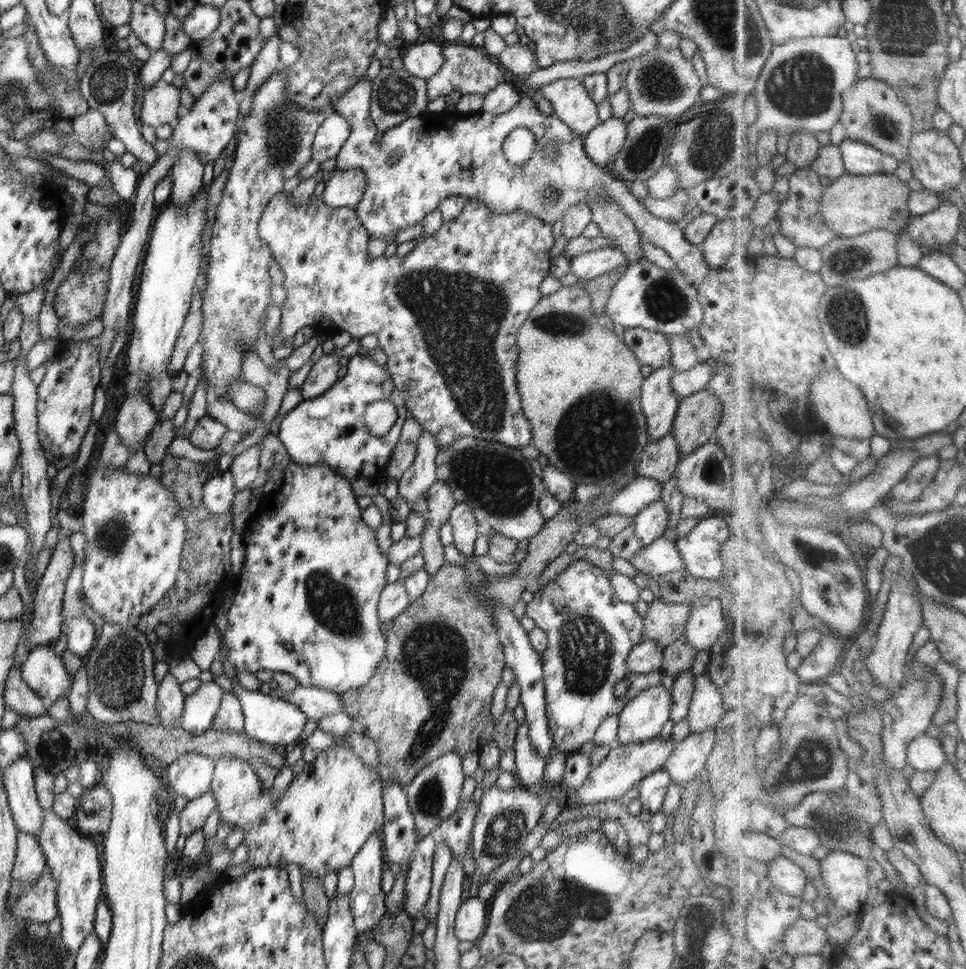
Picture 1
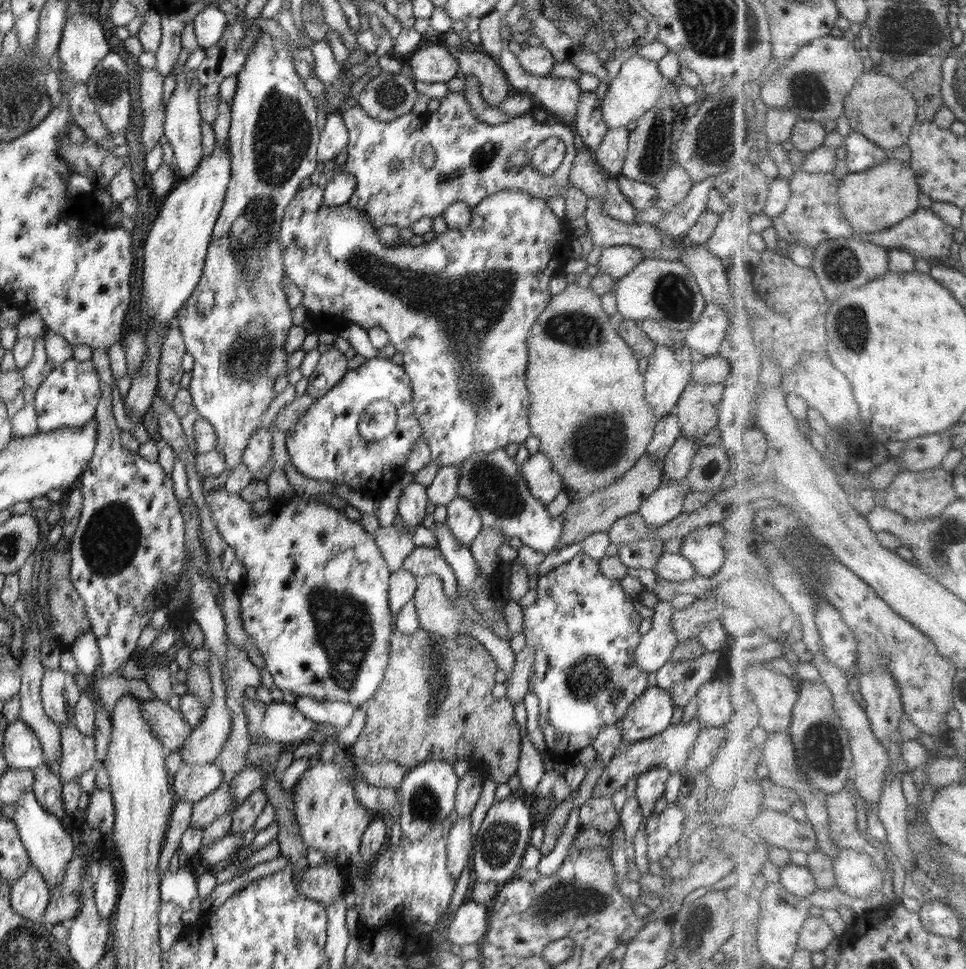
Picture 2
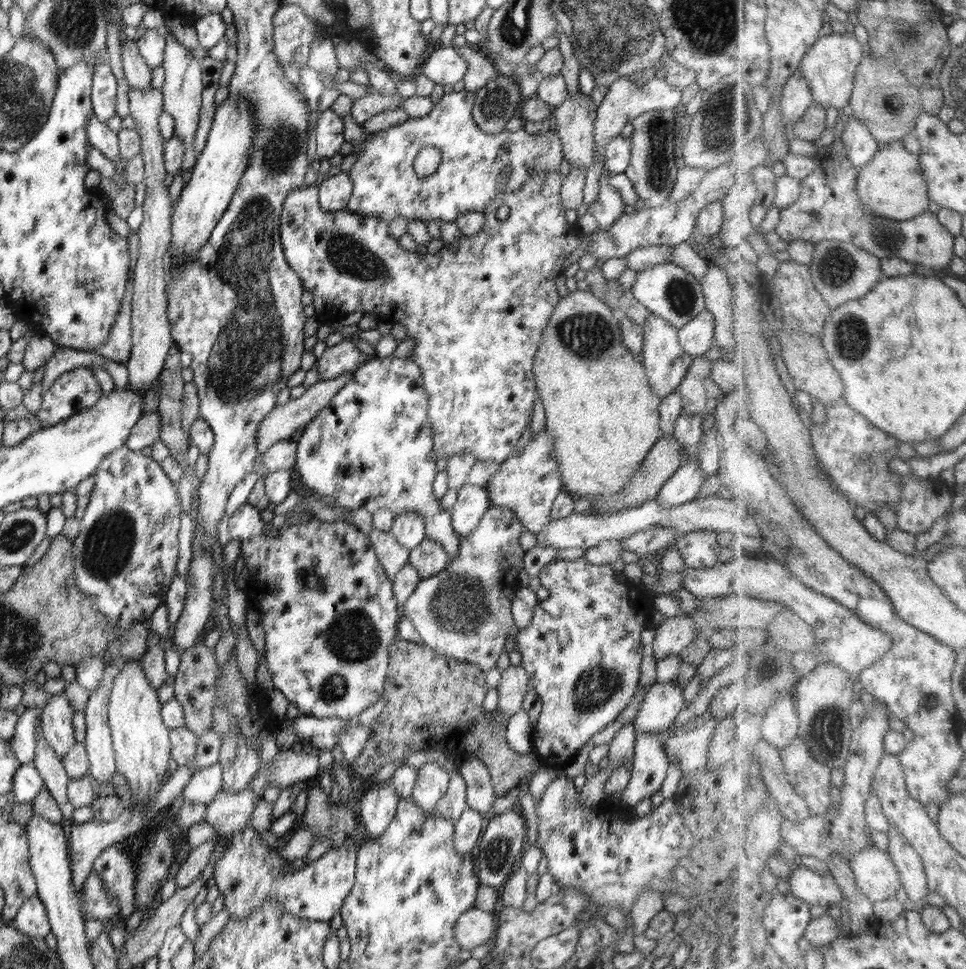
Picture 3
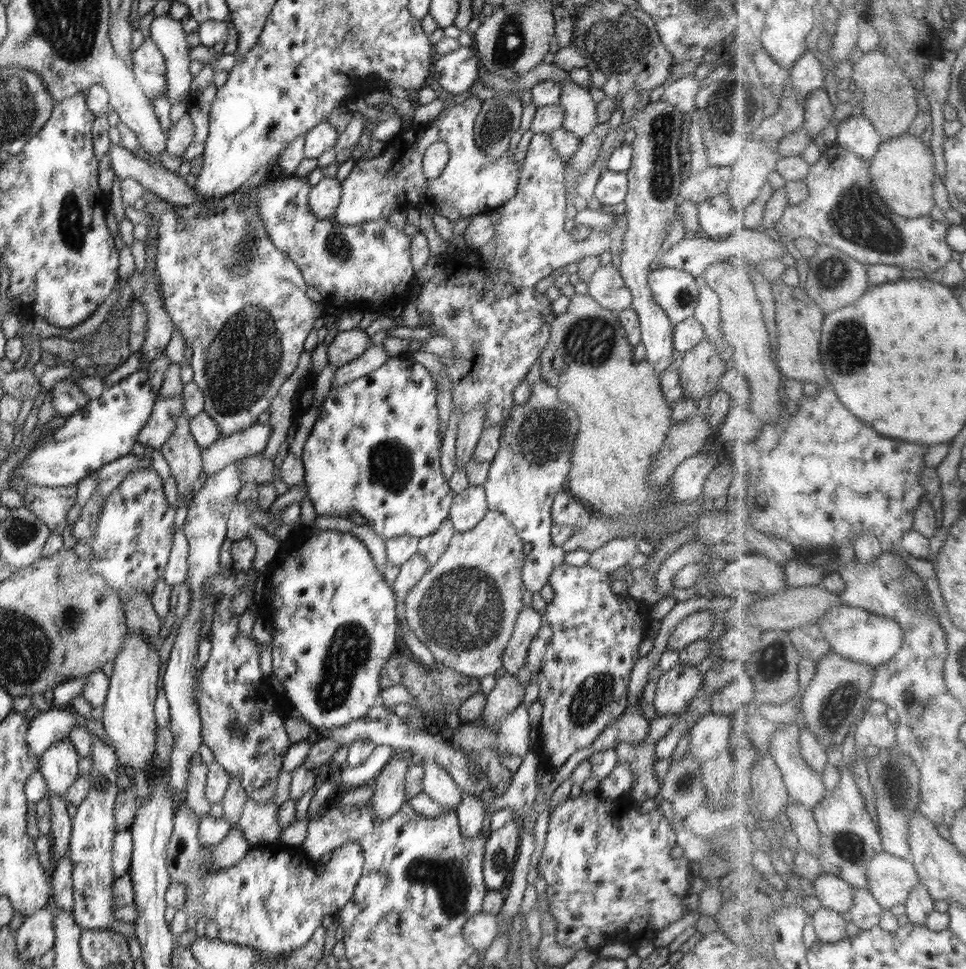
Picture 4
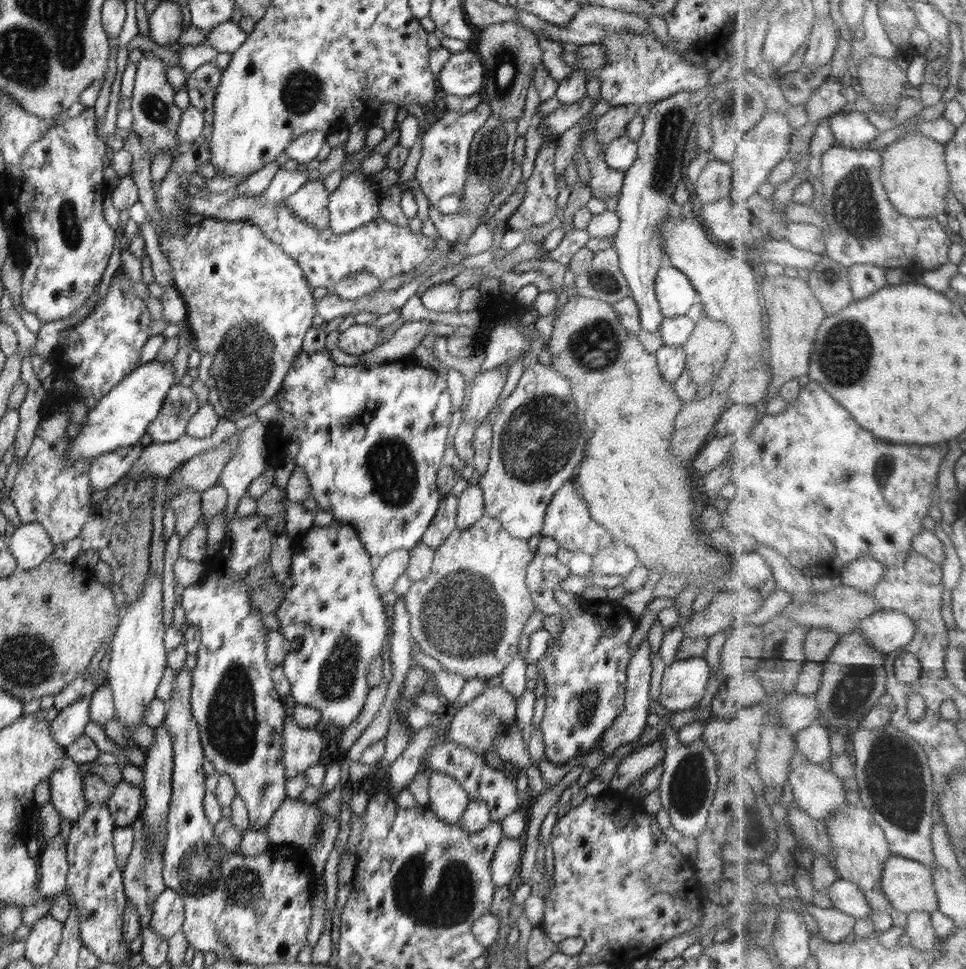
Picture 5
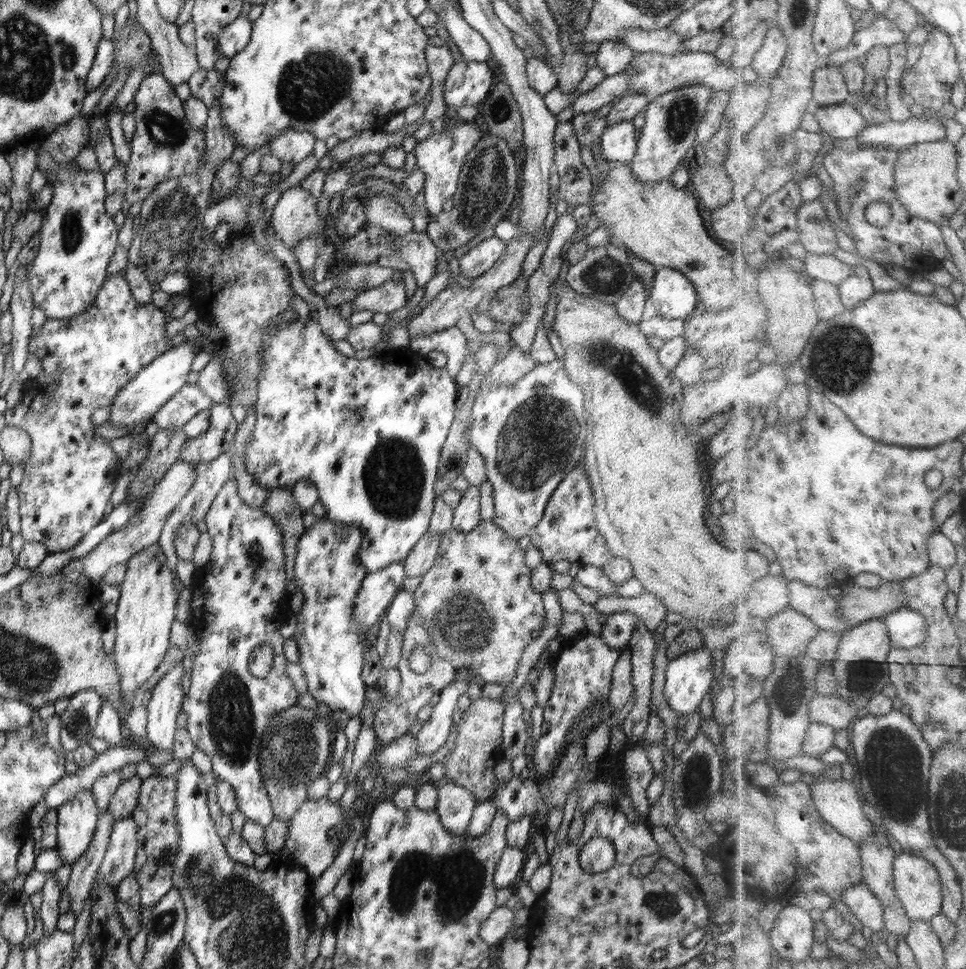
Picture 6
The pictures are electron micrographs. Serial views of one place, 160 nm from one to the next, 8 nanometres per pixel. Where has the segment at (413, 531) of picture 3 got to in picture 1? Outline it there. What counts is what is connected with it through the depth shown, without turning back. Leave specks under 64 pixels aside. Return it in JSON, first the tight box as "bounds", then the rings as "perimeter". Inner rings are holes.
{"bounds":[398,430,437,506],"perimeter":[[[423,430],[417,442],[417,453],[412,466],[398,479],[398,492],[409,506],[437,481],[437,444],[435,438]]]}

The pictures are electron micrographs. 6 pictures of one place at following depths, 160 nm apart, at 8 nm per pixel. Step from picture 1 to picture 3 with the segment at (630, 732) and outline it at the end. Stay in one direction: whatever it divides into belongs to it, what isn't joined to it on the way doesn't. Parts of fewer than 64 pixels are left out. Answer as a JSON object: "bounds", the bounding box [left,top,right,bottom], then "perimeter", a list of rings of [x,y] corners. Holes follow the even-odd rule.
{"bounds":[632,682,684,734],"perimeter":[[[655,682],[647,689],[644,701],[640,706],[636,719],[632,722],[635,733],[664,734],[678,718],[680,710],[684,708],[684,688],[676,683]]]}

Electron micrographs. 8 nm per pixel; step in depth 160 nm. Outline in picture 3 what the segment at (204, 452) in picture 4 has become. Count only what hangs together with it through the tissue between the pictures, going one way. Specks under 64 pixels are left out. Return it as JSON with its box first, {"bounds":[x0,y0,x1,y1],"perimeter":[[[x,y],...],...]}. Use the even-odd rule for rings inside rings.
{"bounds":[255,372,353,454],"perimeter":[[[347,372],[333,379],[319,379],[319,381],[313,384],[313,386],[310,386],[300,398],[294,398],[294,400],[290,399],[289,402],[285,404],[276,405],[257,426],[255,437],[259,454],[264,454],[269,450],[270,446],[277,442],[291,439],[293,433],[296,432],[298,428],[305,427],[320,410],[329,405],[332,398],[338,394],[340,389],[346,386],[349,380],[352,380],[352,377],[353,372]]]}

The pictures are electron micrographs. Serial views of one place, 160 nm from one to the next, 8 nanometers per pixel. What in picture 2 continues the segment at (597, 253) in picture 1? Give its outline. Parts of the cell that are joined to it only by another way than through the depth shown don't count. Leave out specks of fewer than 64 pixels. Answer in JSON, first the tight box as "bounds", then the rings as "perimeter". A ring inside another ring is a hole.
{"bounds":[598,246,645,279],"perimeter":[[[616,246],[602,250],[598,273],[610,275],[614,279],[630,274],[638,264],[645,260],[644,252],[631,246]]]}

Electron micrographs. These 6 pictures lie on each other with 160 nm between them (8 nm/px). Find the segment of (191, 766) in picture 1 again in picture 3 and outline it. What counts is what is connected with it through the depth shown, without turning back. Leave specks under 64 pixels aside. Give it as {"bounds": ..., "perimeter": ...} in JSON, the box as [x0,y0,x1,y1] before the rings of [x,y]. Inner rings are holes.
{"bounds":[180,762,223,805],"perimeter":[[[218,762],[214,766],[196,771],[184,785],[180,800],[192,804],[208,805],[223,791],[223,768]]]}

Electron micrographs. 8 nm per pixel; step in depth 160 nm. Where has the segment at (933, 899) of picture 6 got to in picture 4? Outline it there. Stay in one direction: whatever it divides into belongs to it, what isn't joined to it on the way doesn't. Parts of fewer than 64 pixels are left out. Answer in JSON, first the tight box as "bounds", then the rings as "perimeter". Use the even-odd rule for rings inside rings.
{"bounds":[870,851,922,909],"perimeter":[[[884,851],[870,865],[870,888],[886,909],[904,904],[922,883],[914,860]]]}

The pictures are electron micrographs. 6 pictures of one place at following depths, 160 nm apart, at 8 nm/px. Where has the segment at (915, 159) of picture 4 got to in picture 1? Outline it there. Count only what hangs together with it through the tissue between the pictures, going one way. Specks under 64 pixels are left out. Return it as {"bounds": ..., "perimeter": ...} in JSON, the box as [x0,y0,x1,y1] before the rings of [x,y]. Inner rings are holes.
{"bounds":[823,173,914,238],"perimeter":[[[847,173],[834,180],[827,188],[823,211],[827,223],[837,232],[837,236],[855,238],[878,228],[899,233],[911,224],[914,217],[910,197],[912,188],[908,183],[902,182],[896,173],[874,175]]]}

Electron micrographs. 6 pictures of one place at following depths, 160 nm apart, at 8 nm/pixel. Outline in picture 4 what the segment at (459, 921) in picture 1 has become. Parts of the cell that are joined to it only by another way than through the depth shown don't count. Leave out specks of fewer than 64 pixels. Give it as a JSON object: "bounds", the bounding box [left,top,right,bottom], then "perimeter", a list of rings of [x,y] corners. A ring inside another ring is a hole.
{"bounds":[463,912,499,953],"perimeter":[[[484,912],[473,914],[463,926],[465,941],[480,953],[492,944],[498,932],[499,925],[496,916]]]}

